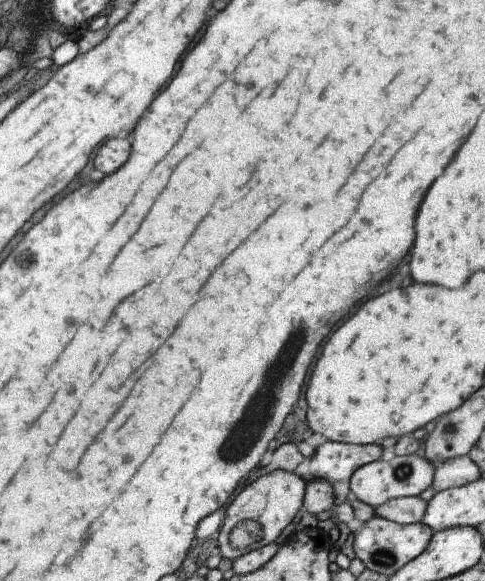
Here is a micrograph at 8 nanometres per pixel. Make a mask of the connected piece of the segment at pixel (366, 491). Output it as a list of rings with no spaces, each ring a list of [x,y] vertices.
[[[416,454],[395,456],[390,461],[376,460],[352,472],[349,481],[350,493],[352,497],[373,508],[394,498],[419,496],[432,485],[435,468],[428,458]]]

